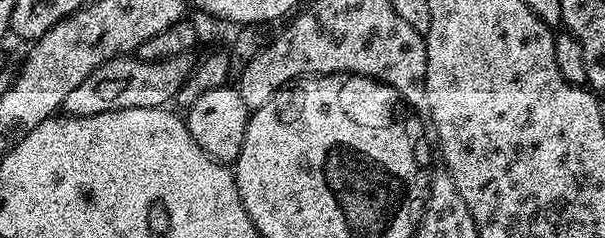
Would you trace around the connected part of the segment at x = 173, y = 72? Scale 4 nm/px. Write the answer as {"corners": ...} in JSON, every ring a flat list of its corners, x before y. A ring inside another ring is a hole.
{"corners":[[188,53,158,62,148,62,136,56,107,60,99,64,99,68,95,68,95,72,91,72,91,76,87,76,83,84,79,84,79,88,67,95,64,113,70,118,86,118,99,112,115,112,127,108,168,107,176,99,179,88,183,88,187,76,193,70,193,57,192,53]]}

